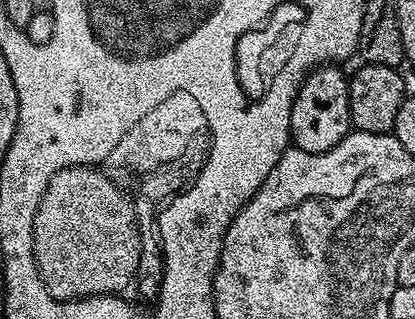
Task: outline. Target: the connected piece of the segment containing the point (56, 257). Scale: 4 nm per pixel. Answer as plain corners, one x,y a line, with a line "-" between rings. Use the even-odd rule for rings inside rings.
79,166
79,167
77,167
77,168
65,168
65,169
64,169
64,170
60,170
60,171
59,171
59,172
58,172
58,173
56,173
56,175
55,175
55,176
51,176
51,177
50,177
50,181
49,181
49,182
48,182
48,190
44,190
44,194
43,194
43,195
42,195
42,197
41,197
41,198
40,198
40,206
39,206
39,207
38,207
38,209
37,209
37,210
36,210
36,218
35,218
35,219
34,219
34,250
35,250
35,253
38,253
38,254
43,254
43,253
42,253
42,252
46,252
46,251
48,251
48,250
49,250
49,248
50,248
50,232
51,232
51,234
52,234
52,235
54,235
54,236
58,236
58,235
60,235
60,234
61,234
61,232
62,232
62,240
63,240
63,242
64,242
64,243
66,243
66,244
54,244
54,245
52,245
52,246
51,246
51,248
50,248
50,262
48,262
48,269
49,269
49,274
50,274
50,282
51,282
51,284
52,284
52,289
53,289
53,292
54,292
54,295
58,295
58,296
72,296
72,295
81,295
81,294
82,294
82,292
103,292
103,293
104,293
104,294
105,294
105,293
106,293
106,292
112,292
112,290
113,290
113,289
114,289
114,288
122,288
122,284
126,284
126,280
130,280
130,272
134,272
134,260
138,260
138,232
134,232
134,216
130,216
130,208
126,208
126,200
122,200
122,196
118,196
118,192
114,192
114,188
110,188
110,179
111,179
111,177
110,177
110,176
109,176
109,175
107,175
107,173
106,173
106,174
104,174
104,173
102,173
102,172
97,172
97,171
98,171
98,170
99,170
99,169
98,169
98,168
97,168
97,167
94,167
94,166

